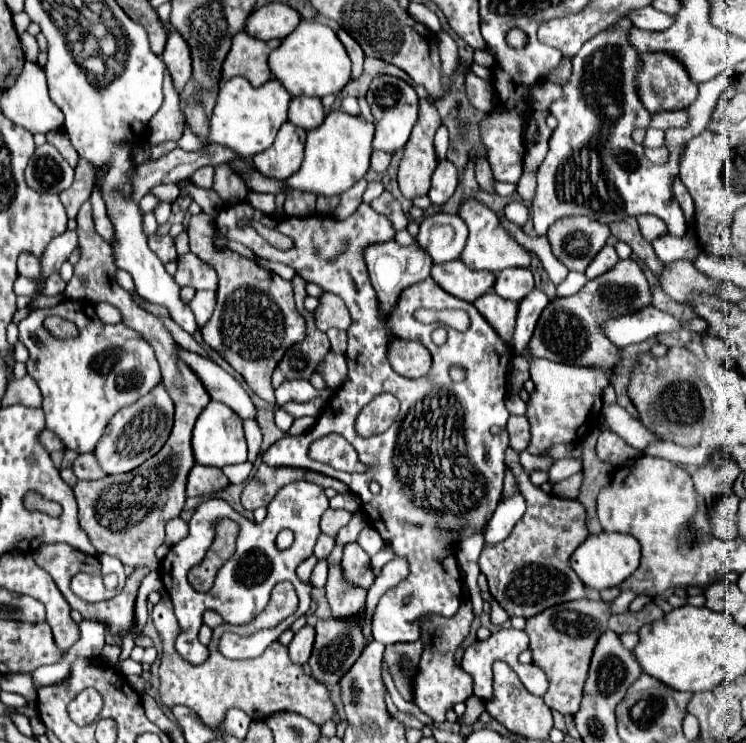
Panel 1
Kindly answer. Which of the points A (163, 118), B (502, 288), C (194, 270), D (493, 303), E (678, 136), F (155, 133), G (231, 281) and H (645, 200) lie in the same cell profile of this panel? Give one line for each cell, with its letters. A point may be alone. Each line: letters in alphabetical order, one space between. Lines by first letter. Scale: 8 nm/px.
A F
B
C
D
E H
G

